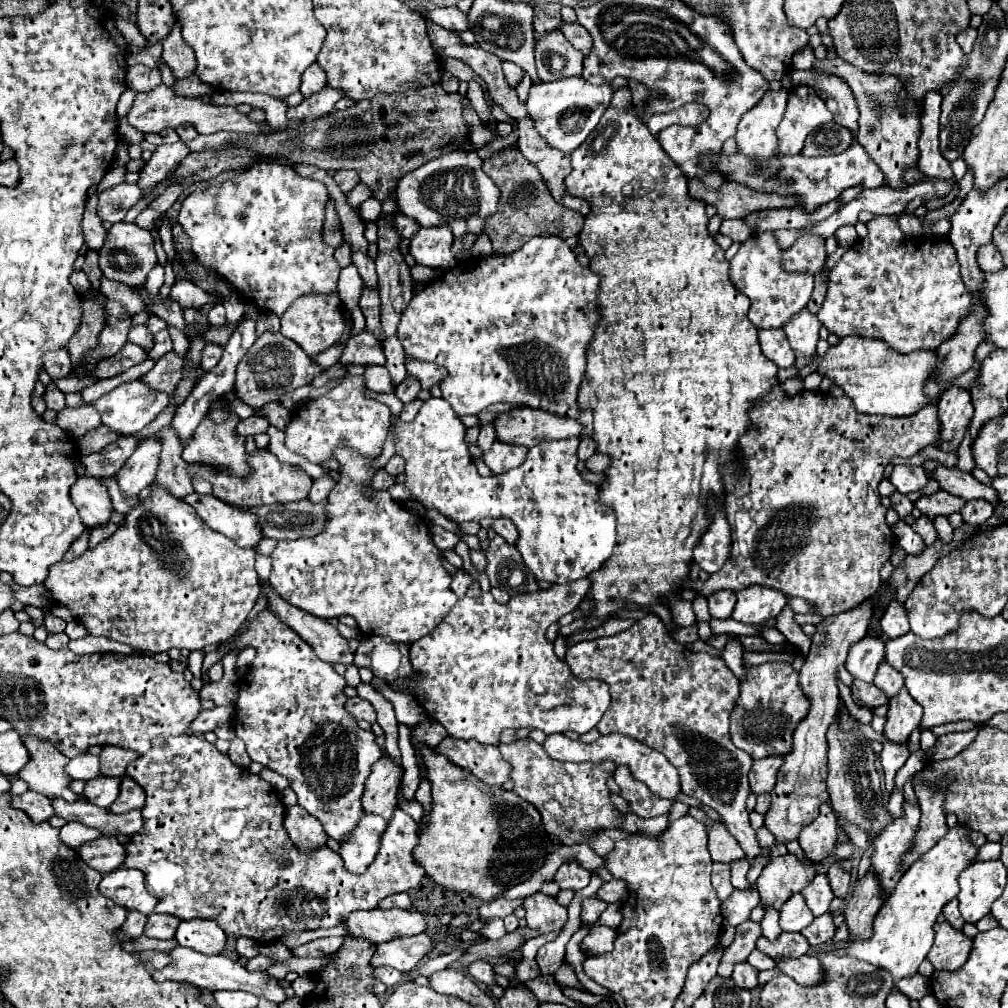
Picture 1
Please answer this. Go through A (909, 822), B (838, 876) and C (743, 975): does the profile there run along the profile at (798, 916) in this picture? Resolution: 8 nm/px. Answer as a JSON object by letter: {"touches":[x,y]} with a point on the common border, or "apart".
{"A":"apart","B":"apart","C":"apart"}

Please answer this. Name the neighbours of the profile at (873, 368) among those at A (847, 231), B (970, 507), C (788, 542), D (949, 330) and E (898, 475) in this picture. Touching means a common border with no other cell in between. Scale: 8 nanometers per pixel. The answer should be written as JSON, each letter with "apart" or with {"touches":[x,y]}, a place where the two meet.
{"A":"apart","B":"apart","C":{"touches":[897,415]},"D":{"touches":[887,344]},"E":"apart"}

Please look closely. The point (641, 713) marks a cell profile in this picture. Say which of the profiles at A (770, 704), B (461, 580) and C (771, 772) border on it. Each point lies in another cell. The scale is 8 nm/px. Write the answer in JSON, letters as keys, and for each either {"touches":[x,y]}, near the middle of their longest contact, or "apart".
{"A":{"touches":[729,726]},"B":"apart","C":{"touches":[748,776]}}

